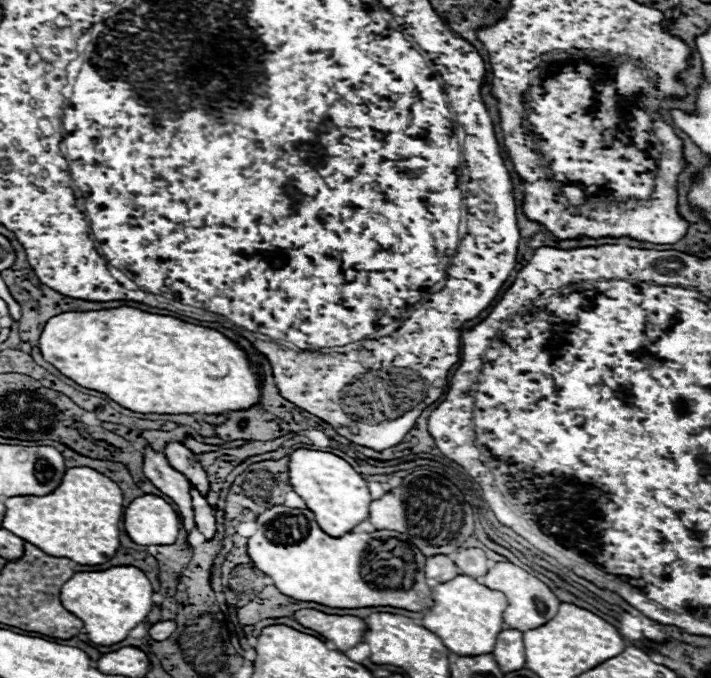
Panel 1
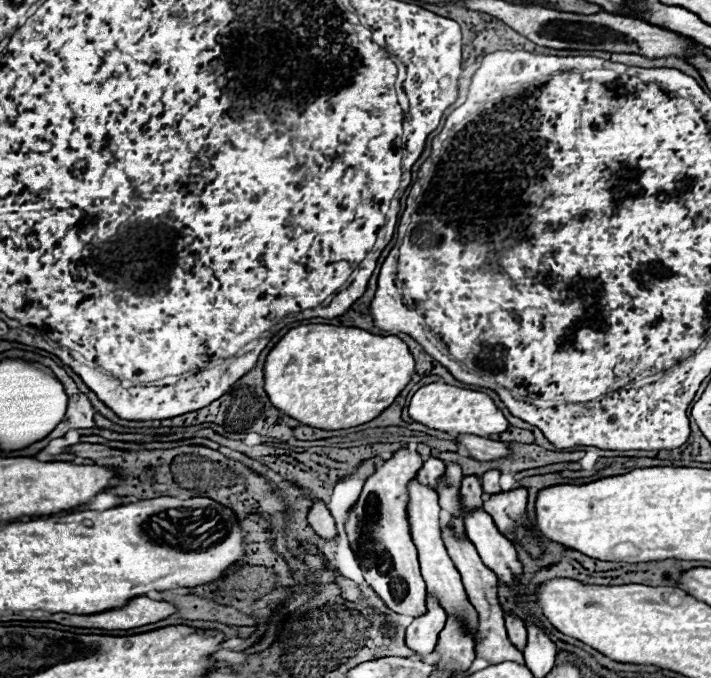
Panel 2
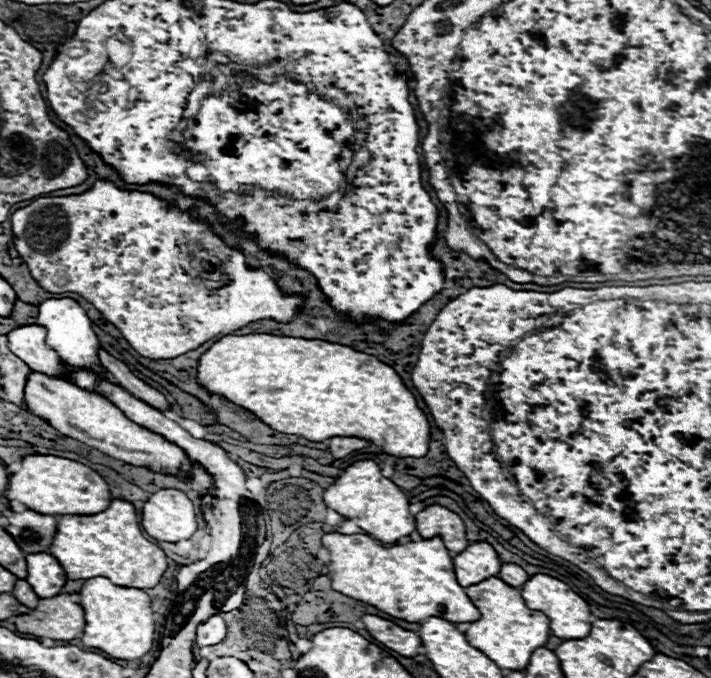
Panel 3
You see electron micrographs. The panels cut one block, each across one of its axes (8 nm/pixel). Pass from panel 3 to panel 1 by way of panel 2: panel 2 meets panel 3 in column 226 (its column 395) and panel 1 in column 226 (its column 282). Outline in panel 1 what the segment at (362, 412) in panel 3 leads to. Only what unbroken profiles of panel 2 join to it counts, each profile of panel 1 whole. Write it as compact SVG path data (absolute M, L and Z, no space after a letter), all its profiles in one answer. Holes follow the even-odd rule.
M122 306L122 308L112 308L112 310L90 310L90 312L64 312L64 314L58 314L58 316L50 318L46 322L44 330L42 330L40 352L42 352L46 362L50 362L54 368L58 368L64 376L74 380L76 384L80 384L84 388L90 388L90 390L104 392L114 402L118 402L120 406L124 406L124 408L128 408L132 412L142 412L142 414L224 414L228 410L232 412L232 410L240 410L240 408L252 408L252 404L256 404L256 400L260 398L262 376L258 374L258 370L262 368L262 364L252 360L248 356L248 352L244 348L240 348L234 340L226 338L222 332L218 332L214 328L188 324L188 322L182 322L178 318L172 318L172 316L150 314L150 312L144 312L144 310L138 310L138 308Z

